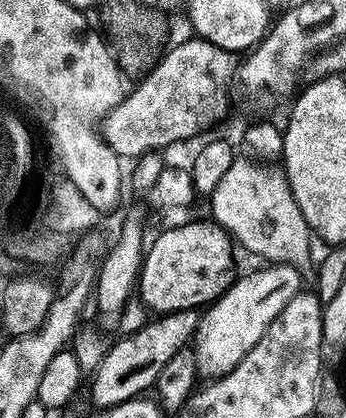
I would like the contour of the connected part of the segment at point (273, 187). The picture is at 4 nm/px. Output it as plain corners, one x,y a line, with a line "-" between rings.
234,158
226,175
209,195
212,220
233,237
240,248
242,246
263,261
305,266
311,255
313,234
294,200
284,172
273,171
269,165
247,159

